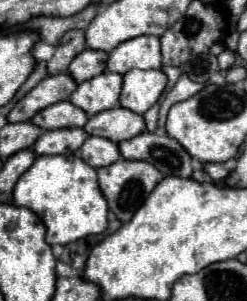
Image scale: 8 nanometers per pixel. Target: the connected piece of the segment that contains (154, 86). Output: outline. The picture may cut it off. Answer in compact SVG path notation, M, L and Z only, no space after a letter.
M130 70L124 74L120 106L136 114L152 108L166 86L166 76L160 70Z

